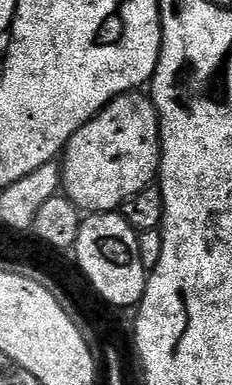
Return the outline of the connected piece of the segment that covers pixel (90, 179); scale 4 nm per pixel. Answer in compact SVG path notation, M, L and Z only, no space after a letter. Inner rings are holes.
M146 92L122 94L71 136L60 162L61 189L79 210L108 214L121 208L128 196L155 185L161 157L162 140L153 98Z

